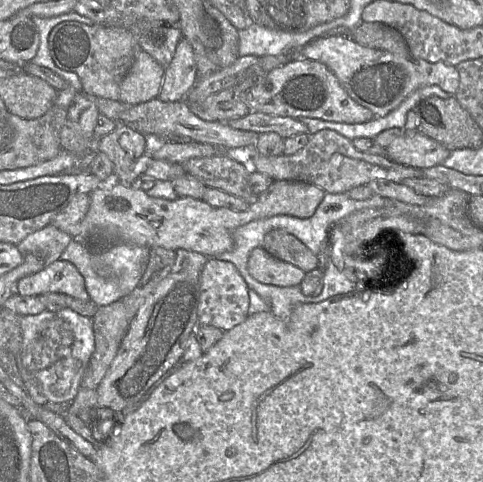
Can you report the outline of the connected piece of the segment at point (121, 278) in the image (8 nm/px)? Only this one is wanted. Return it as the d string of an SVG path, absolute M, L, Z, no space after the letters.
M72 238L59 260L68 261L75 266L84 279L85 288L91 301L98 307L107 306L131 293L138 285L146 269L150 248L119 242L94 258L94 268L91 265L91 254L88 247L78 238Z

